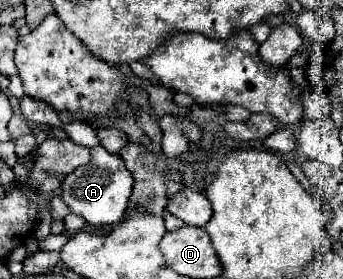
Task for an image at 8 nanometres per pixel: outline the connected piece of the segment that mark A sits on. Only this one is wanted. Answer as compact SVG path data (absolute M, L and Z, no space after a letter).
M101 145L93 147L91 155L93 159L87 165L77 167L73 173L69 173L61 181L61 199L71 209L71 213L83 217L87 225L105 229L105 227L113 227L123 221L127 203L129 203L129 195L133 189L133 177L125 169L119 155L107 153Z

